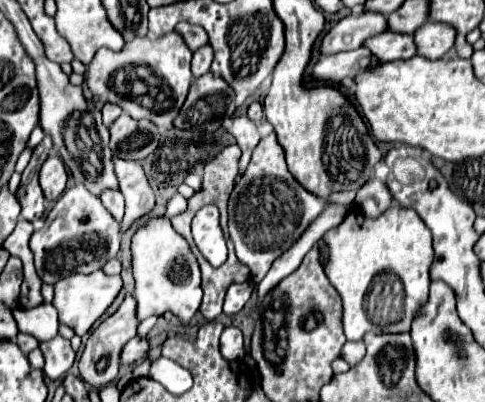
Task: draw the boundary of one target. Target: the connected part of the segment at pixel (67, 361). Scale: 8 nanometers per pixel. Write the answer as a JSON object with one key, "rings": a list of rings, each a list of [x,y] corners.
{"rings":[[[57,335],[52,341],[40,343],[40,349],[44,353],[44,373],[50,379],[60,379],[74,363],[74,351],[70,347],[70,341]]]}

